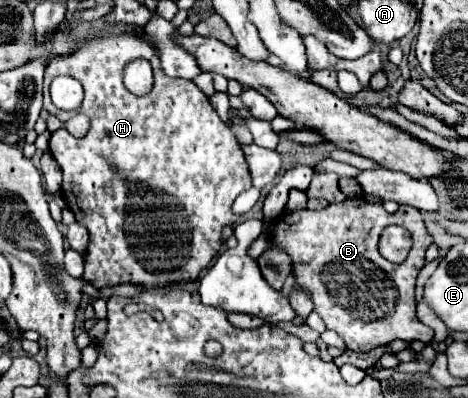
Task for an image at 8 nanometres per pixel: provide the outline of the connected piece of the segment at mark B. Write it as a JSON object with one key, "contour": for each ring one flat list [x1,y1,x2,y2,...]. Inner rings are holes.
{"contour":[[349,197,343,203,331,203,329,207,321,211,301,209,293,213,283,213,273,223,271,231,271,243,279,249,283,249,291,261,293,261,293,277,301,285,303,291,311,295,313,311,325,321,327,329,335,331,351,351,371,351,373,347,385,345,393,339,401,341,423,341,425,345,433,341,433,329,423,325,415,315,415,279,425,265,425,251,431,245,431,235,427,233,421,213,413,207,401,205,399,211,387,213,383,205,371,205,363,197],[399,225,411,233,413,247,407,255,407,259,399,265,387,261,379,253,379,235,385,227]]}

